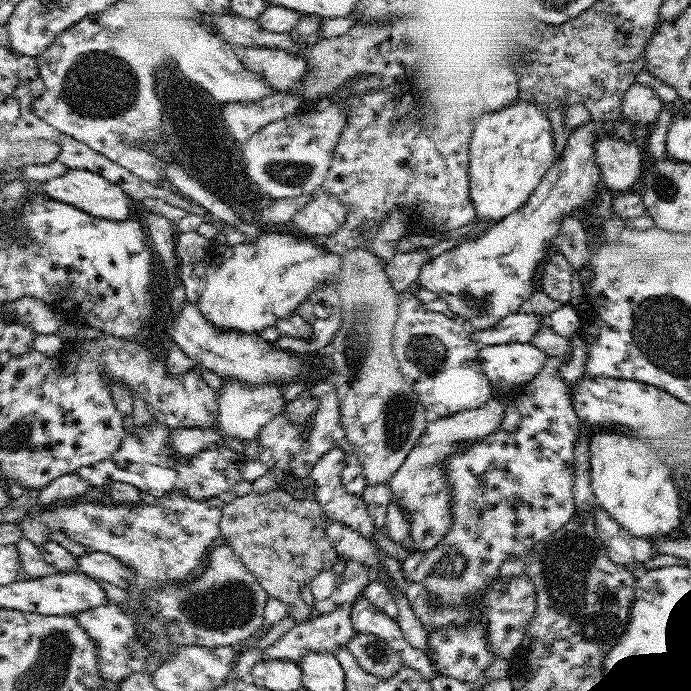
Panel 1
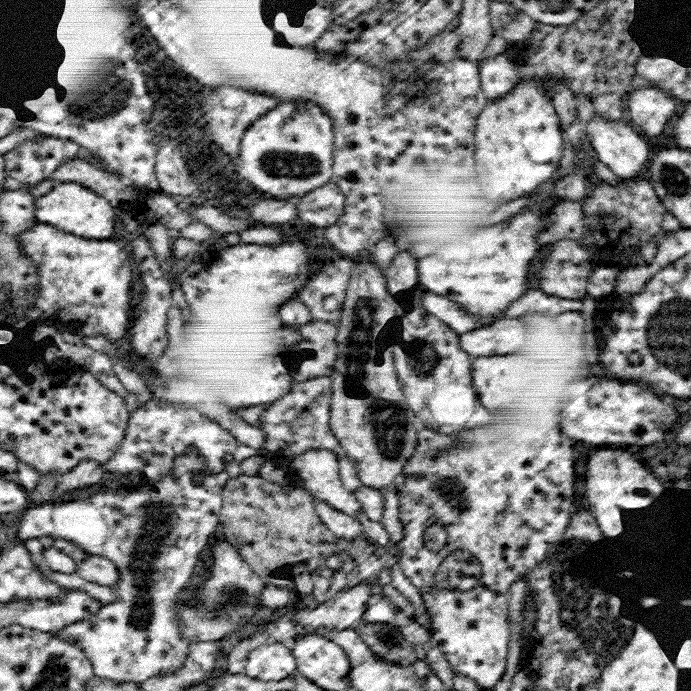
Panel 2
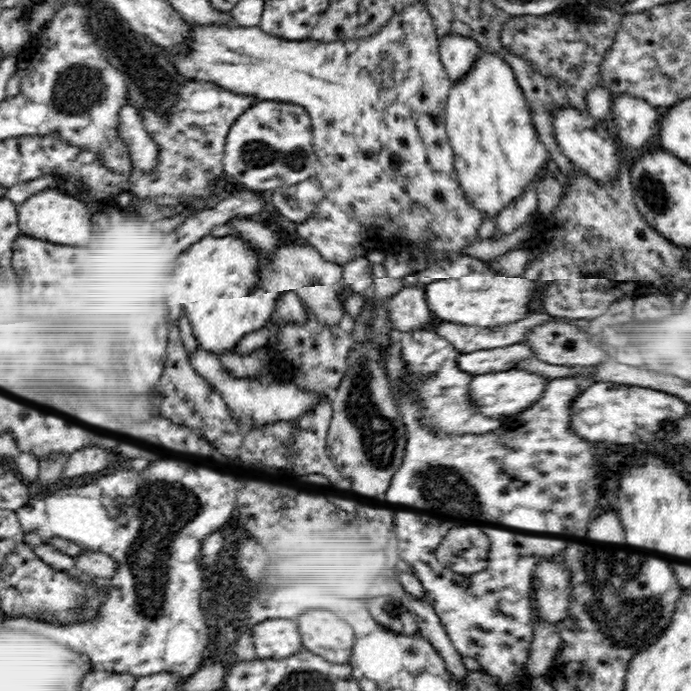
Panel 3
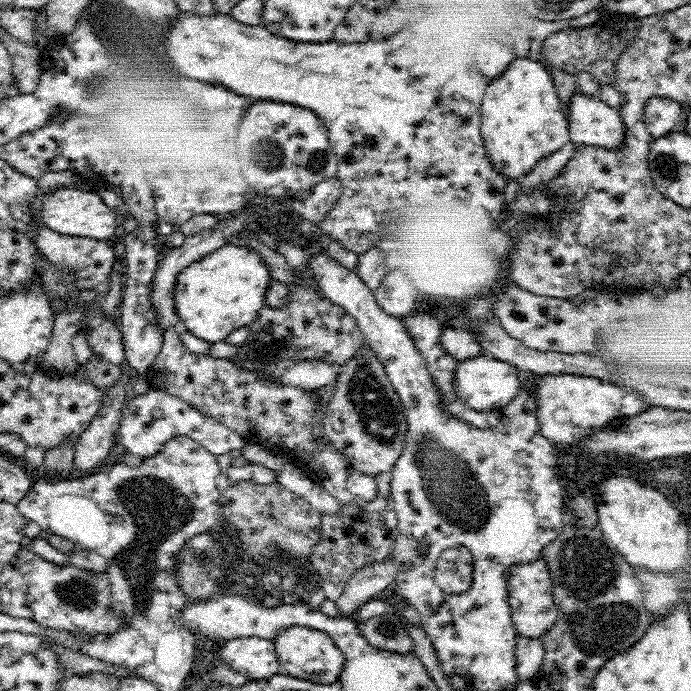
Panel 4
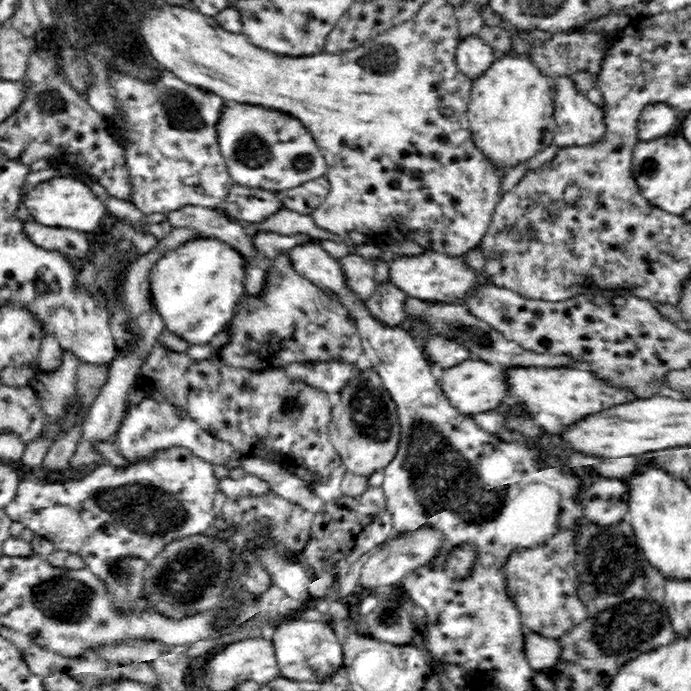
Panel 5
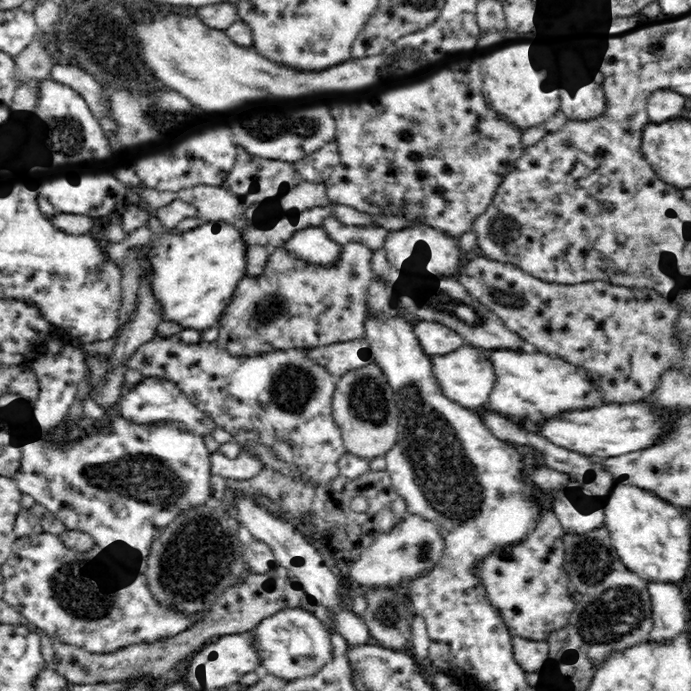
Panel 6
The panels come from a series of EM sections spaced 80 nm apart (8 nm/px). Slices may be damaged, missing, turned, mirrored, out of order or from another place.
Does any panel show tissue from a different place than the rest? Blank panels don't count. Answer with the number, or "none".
none

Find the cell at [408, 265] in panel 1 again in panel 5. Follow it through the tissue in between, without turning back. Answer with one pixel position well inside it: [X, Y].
[388, 305]

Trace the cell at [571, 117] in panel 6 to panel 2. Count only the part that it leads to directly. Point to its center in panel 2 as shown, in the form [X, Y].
[617, 145]

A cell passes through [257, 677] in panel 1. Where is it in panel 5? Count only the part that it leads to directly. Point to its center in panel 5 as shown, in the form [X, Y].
[253, 660]

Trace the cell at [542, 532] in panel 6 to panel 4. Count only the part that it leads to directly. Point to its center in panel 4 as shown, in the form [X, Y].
[530, 586]

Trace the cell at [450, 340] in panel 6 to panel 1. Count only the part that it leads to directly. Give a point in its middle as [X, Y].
[519, 328]

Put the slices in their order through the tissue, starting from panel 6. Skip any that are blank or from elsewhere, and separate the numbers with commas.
6, 5, 4, 3, 2, 1

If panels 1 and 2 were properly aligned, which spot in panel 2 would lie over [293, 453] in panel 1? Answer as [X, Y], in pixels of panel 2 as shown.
[285, 441]

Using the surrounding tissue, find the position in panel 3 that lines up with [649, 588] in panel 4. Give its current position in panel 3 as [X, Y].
[682, 573]

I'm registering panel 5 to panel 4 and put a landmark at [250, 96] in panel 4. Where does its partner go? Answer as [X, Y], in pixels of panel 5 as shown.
[238, 103]

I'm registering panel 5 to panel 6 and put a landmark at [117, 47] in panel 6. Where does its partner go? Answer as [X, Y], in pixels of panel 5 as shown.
[101, 14]

